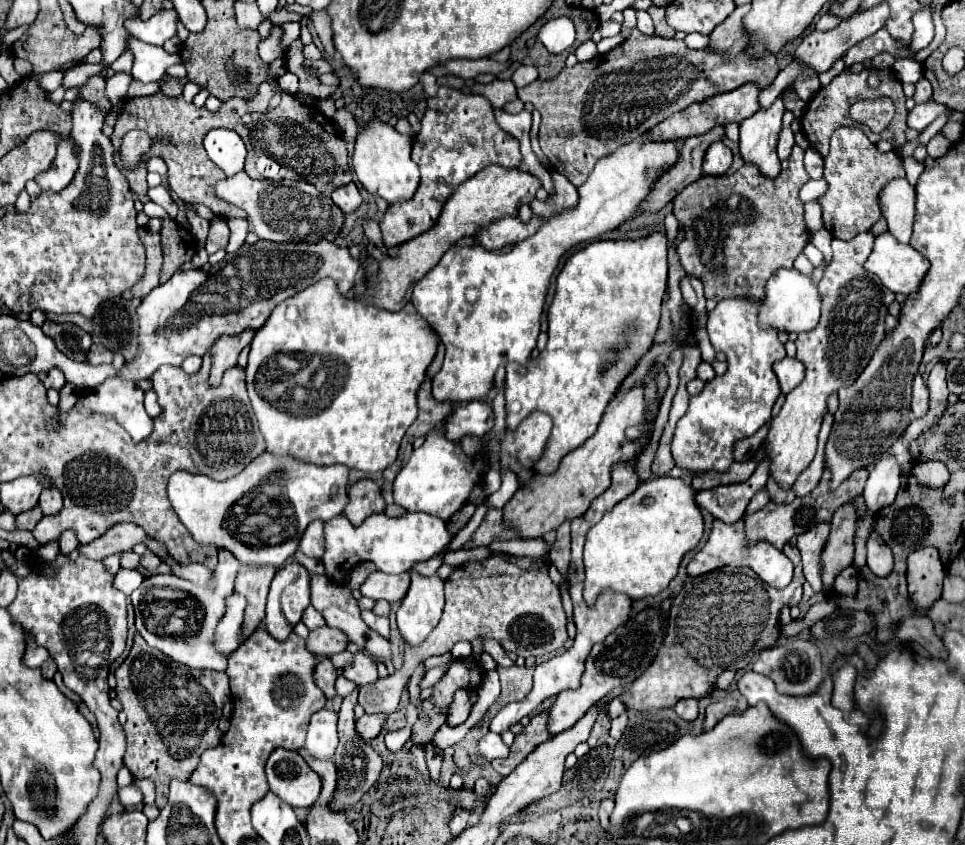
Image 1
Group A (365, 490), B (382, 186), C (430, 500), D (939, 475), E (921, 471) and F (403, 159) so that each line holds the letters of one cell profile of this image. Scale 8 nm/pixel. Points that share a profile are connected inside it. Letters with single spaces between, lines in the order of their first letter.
A
B F
C
D E

